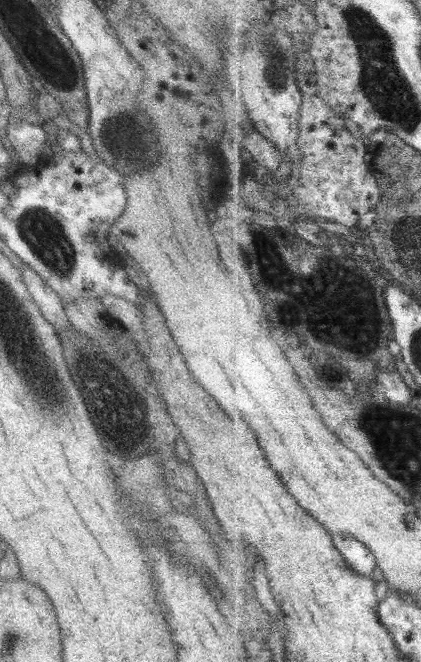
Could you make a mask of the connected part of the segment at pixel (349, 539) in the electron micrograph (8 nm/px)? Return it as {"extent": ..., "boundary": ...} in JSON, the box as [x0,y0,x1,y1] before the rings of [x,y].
{"extent":[332,532,378,576],"boundary":[[[336,532],[332,537],[335,546],[346,557],[346,561],[355,569],[355,572],[362,573],[364,576],[373,574],[378,562],[373,551],[368,546],[344,532]]]}

